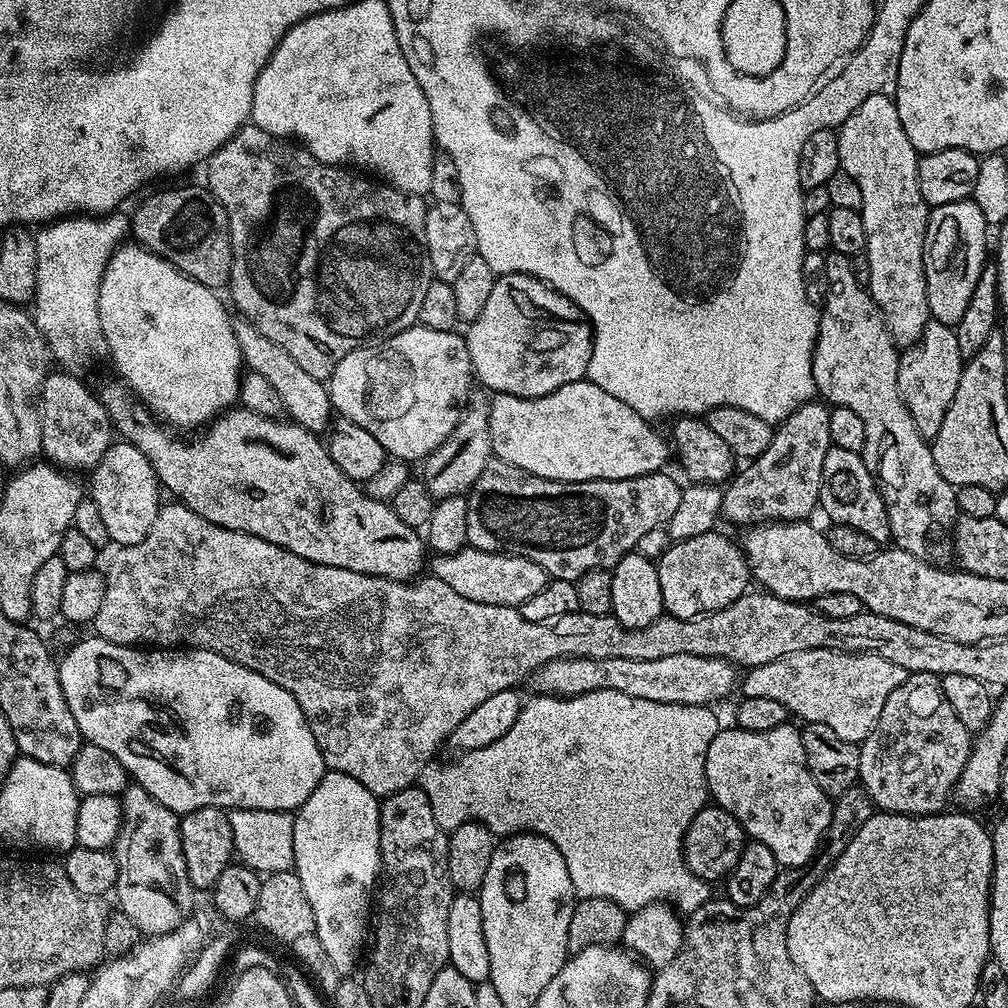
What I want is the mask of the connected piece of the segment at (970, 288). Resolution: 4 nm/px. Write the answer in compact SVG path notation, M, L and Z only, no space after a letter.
M930 230L924 235L926 298L931 319L953 326L960 321L989 256L990 244L988 248L988 236L984 232Z

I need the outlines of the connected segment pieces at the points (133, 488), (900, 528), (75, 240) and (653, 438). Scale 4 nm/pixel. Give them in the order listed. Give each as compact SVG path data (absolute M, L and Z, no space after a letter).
M114 442L108 447L106 454L102 454L102 462L98 462L95 468L91 469L90 476L92 476L90 499L94 502L94 506L98 506L109 541L116 546L142 542L142 538L150 534L150 526L154 526L154 518L158 518L158 510L162 503L160 497L162 485L157 480L154 466L150 466L146 454L142 454L142 450L138 450L138 446L133 444Z
M834 251L825 255L826 262L826 298L820 308L820 325L816 335L816 345L812 355L812 373L816 391L829 405L846 410L854 410L866 426L866 446L863 450L866 466L875 476L884 499L888 525L892 531L890 540L895 547L906 550L918 558L937 566L953 555L952 545L945 539L946 533L958 519L956 506L956 488L934 466L934 454L931 443L921 434L918 426L908 413L904 399L898 390L898 370L900 352L884 324L884 315L880 307L872 300L867 287L854 278L852 257L843 256Z
M117 210L102 216L81 214L71 218L45 224L35 233L36 253L38 254L38 282L34 305L34 319L38 330L48 344L48 350L57 365L68 370L80 370L92 360L96 351L101 351L104 336L100 332L100 319L98 318L98 294L100 283L104 277L106 266L110 262L112 253L125 243L130 232L130 216L124 210Z
M587 378L558 386L558 390L538 398L496 394L490 400L493 457L538 478L586 482L659 472L668 460L670 444L652 428L626 402L618 402Z

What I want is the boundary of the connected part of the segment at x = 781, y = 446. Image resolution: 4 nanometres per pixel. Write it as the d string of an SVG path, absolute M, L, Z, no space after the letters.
M809 402L798 406L794 414L775 425L770 446L760 456L747 463L728 480L723 489L724 497L720 507L723 519L739 526L770 524L774 520L808 520L812 511L817 511L822 486L822 461L826 450L833 448L830 438L830 408L827 403Z

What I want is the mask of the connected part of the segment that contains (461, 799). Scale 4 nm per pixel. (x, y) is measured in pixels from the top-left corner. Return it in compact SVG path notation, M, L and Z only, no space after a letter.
M594 690L577 696L542 696L531 697L533 700L523 705L510 730L498 738L498 742L490 742L490 746L482 746L478 750L460 752L457 760L449 764L433 762L424 767L418 781L419 787L430 798L430 806L434 810L434 822L445 832L453 832L458 826L476 820L485 824L492 835L497 838L514 836L517 832L535 832L537 836L546 838L558 846L558 854L566 858L566 870L570 870L570 882L574 882L574 890L579 899L606 898L631 914L647 904L667 902L675 906L681 913L690 914L702 907L710 899L709 881L699 880L684 864L684 835L694 822L694 818L709 803L708 783L706 782L706 750L710 750L710 742L720 732L722 721L712 713L711 707L699 704L655 704L646 698L630 698L630 694L622 694L618 690Z

